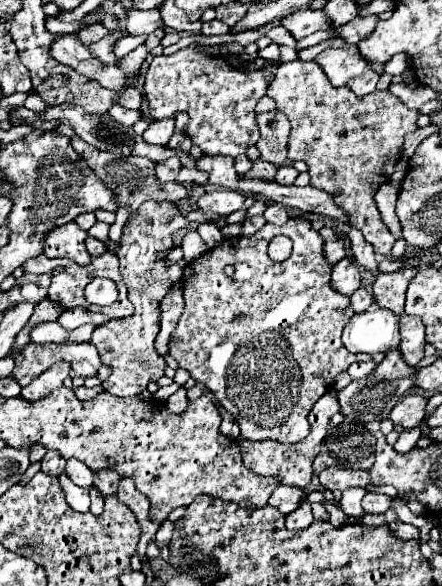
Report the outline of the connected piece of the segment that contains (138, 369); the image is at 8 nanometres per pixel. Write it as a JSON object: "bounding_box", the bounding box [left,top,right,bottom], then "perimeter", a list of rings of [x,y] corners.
{"bounding_box":[91,202,197,396],"perimeter":[[[143,202],[139,210],[129,218],[127,226],[123,228],[123,238],[119,242],[117,258],[121,262],[119,272],[123,276],[128,289],[128,297],[135,312],[121,320],[109,320],[103,326],[97,326],[91,342],[95,344],[101,362],[111,366],[111,376],[101,384],[113,396],[135,396],[145,390],[149,382],[157,382],[167,364],[163,356],[157,354],[154,342],[159,332],[159,304],[167,288],[177,282],[183,274],[187,262],[177,262],[167,266],[167,254],[173,248],[173,234],[179,230],[193,230],[197,228],[195,222],[189,222],[181,216],[177,204],[173,202]]]}

